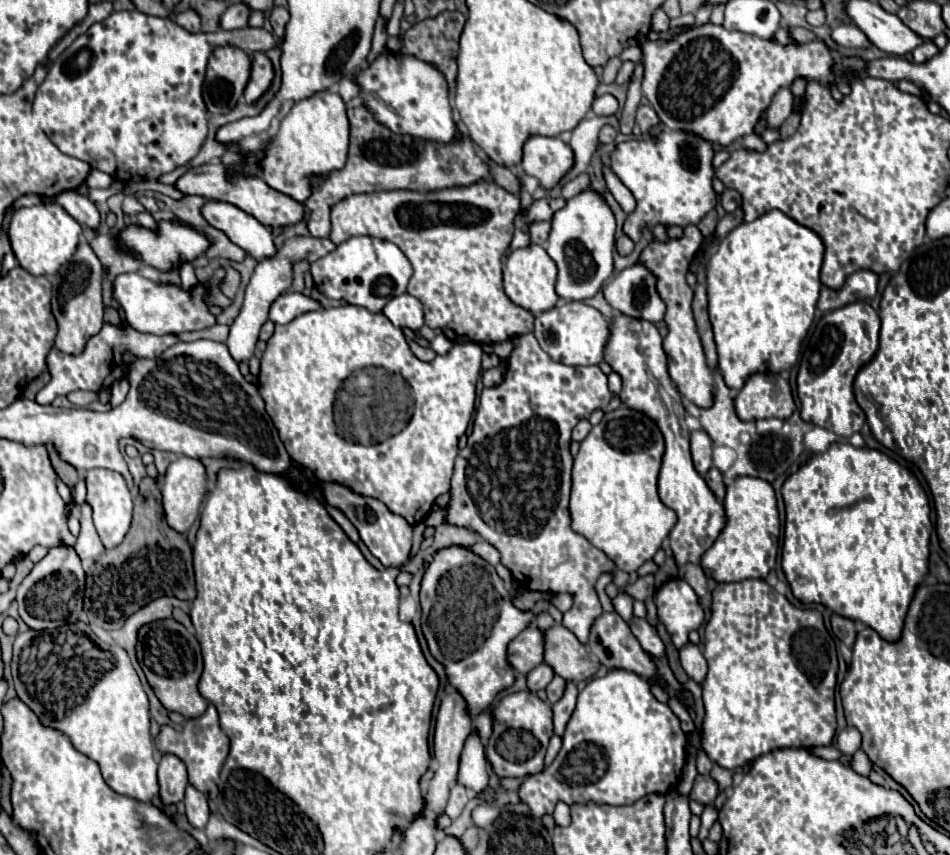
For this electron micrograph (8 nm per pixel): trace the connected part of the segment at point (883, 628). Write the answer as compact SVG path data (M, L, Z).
M836 441L832 443L824 453L812 455L796 473L792 473L784 485L782 485L782 497L786 505L786 525L784 525L784 545L782 545L782 569L786 573L786 579L790 583L790 589L794 597L802 603L820 603L838 613L840 617L852 619L852 621L862 621L866 627L874 629L880 637L886 641L898 641L902 637L902 627L904 627L904 617L908 613L910 601L916 595L916 589L924 583L924 577L928 575L928 555L930 555L930 503L916 481L916 477L900 467L896 461L892 461L888 455L874 451L874 449L856 449L848 441Z

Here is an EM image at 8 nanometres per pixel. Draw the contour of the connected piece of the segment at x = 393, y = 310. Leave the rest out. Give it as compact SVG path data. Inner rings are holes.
M404 293L400 297L394 297L386 303L382 313L392 321L394 327L408 327L412 331L418 331L424 325L422 315L422 303L412 297L410 293Z

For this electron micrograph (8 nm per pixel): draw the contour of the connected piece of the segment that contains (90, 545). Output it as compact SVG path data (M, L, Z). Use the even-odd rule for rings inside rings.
M84 503L82 511L80 511L80 525L82 525L82 531L77 537L75 550L81 560L95 559L104 552L105 547L100 543L98 533L94 531L92 513L90 513L88 503Z

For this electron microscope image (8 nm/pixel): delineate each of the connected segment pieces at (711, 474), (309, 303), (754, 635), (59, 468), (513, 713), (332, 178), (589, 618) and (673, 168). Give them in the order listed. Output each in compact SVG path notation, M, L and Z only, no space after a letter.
M712 467L706 475L704 475L704 481L708 483L708 487L712 489L712 493L722 501L724 499L724 483L722 483L722 473L716 469L716 467Z
M282 293L270 309L270 321L290 323L298 315L308 313L308 311L318 311L320 307L322 305L316 299L312 299L304 293Z
M744 579L738 583L718 583L712 591L712 615L704 629L704 657L708 661L708 673L702 681L704 691L704 735L702 735L702 747L708 753L712 761L716 761L720 767L734 769L742 767L748 761L754 761L756 757L780 749L780 747L820 747L830 745L836 733L836 709L834 709L834 693L836 693L836 673L838 673L838 657L836 657L836 645L830 637L828 629L824 627L822 615L816 609L798 609L794 607L784 595L776 593L764 579Z
M46 445L46 447L48 447L48 453L50 453L50 457L52 457L52 465L54 465L58 477L60 477L70 489L74 489L74 487L78 485L78 481L80 481L76 467L70 465L70 463L66 463L66 461L60 457L60 453L58 453L58 449L56 449L54 445Z
M532 691L510 693L502 697L500 703L492 709L492 721L494 729L486 745L486 757L492 763L494 773L498 777L520 777L520 779L532 773L540 773L540 769L544 769L544 755L550 735L554 733L550 705Z
M366 105L348 107L350 121L350 153L342 171L318 177L312 185L312 197L304 203L310 211L308 231L312 237L330 237L330 211L336 203L350 195L410 189L410 191L440 191L448 187L470 187L478 181L490 181L488 163L466 135L458 135L450 143L436 143L408 135L396 135L386 125L378 123Z
M526 333L524 337L514 337L512 341L518 347L508 357L508 371L506 371L504 379L502 379L502 383L498 387L490 387L490 389L482 391L480 405L478 405L478 411L476 411L476 417L474 417L474 431L468 437L466 447L456 457L454 475L452 475L452 489L450 489L450 503L446 507L444 523L446 525L464 527L464 529L472 529L478 535L482 535L488 543L492 543L500 551L502 565L510 569L514 579L524 589L528 589L528 591L544 591L544 593L570 593L574 597L574 605L572 605L570 611L564 613L564 627L570 629L578 637L578 641L582 645L588 645L590 629L592 629L596 617L602 615L602 605L600 605L600 599L598 599L598 593L596 593L596 581L598 581L598 577L602 573L614 569L614 561L604 551L600 551L594 545L590 545L588 539L584 539L584 537L580 537L578 533L572 531L572 517L570 517L570 509L568 509L570 491L572 491L572 463L574 463L574 459L570 455L570 441L572 441L570 435L572 435L572 429L576 427L576 423L580 421L580 415L590 415L594 409L606 409L606 405L612 399L612 393L608 389L608 379L606 379L606 375L602 373L602 369L598 365L592 365L592 367L568 367L564 363L556 363L540 349L534 333Z
M662 131L658 137L648 141L632 139L620 143L612 153L612 171L638 201L636 211L630 213L624 223L624 233L638 243L644 225L698 225L698 221L716 205L716 193L712 189L712 157L712 143L680 131Z

